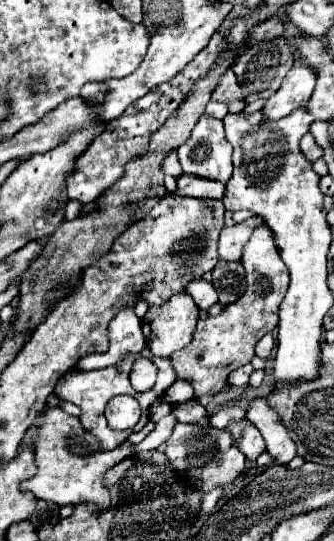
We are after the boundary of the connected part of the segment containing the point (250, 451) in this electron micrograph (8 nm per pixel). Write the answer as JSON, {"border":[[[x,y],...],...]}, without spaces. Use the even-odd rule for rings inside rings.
{"border":[[[241,418],[241,420],[235,420],[235,422],[229,422],[229,424],[227,424],[227,432],[233,434],[235,444],[237,444],[239,450],[247,456],[247,460],[255,462],[257,456],[265,452],[263,436],[259,434],[257,426],[255,426],[253,422],[249,422],[247,418]]]}

